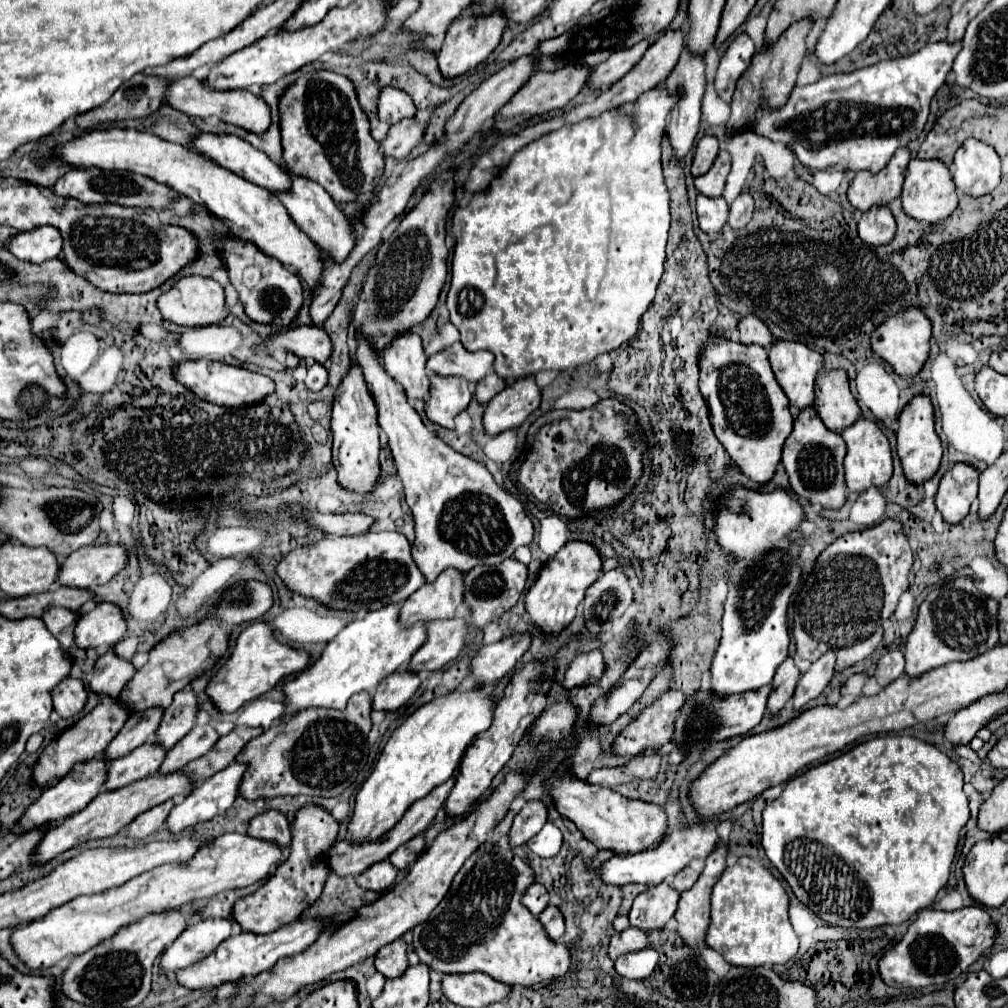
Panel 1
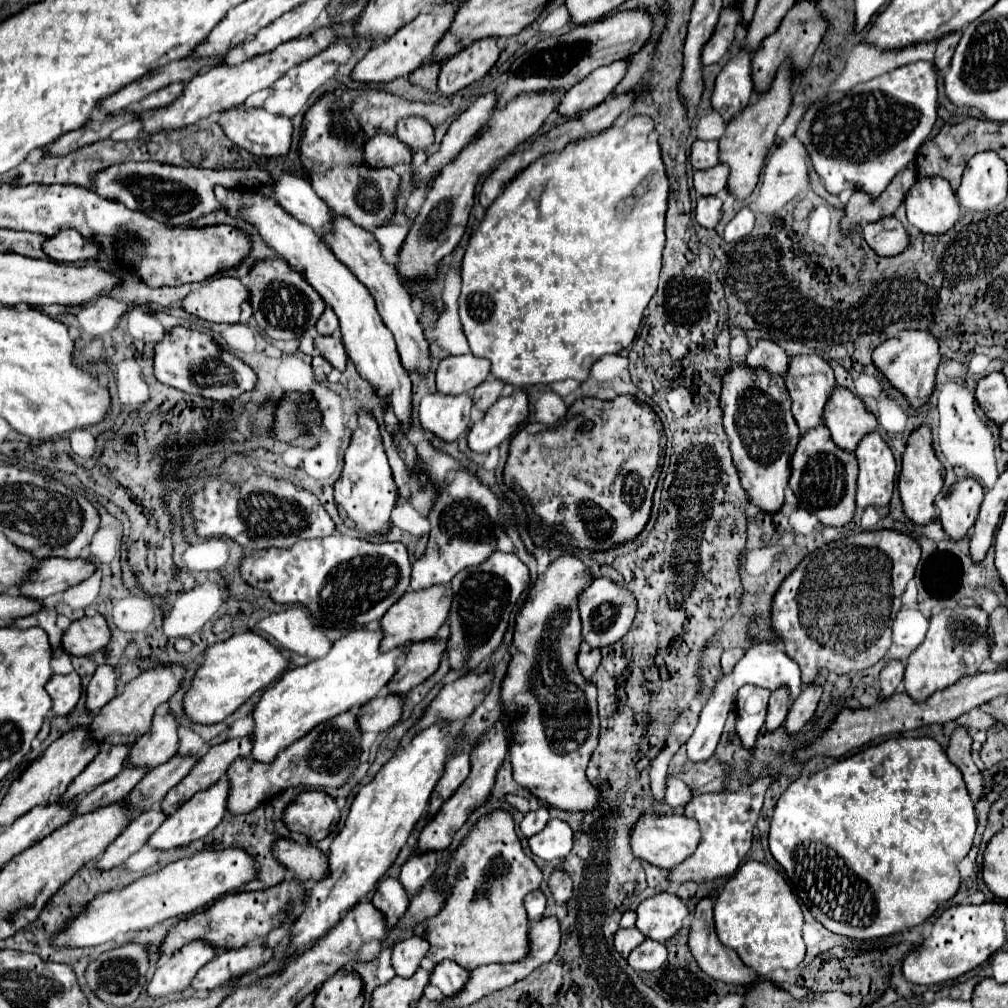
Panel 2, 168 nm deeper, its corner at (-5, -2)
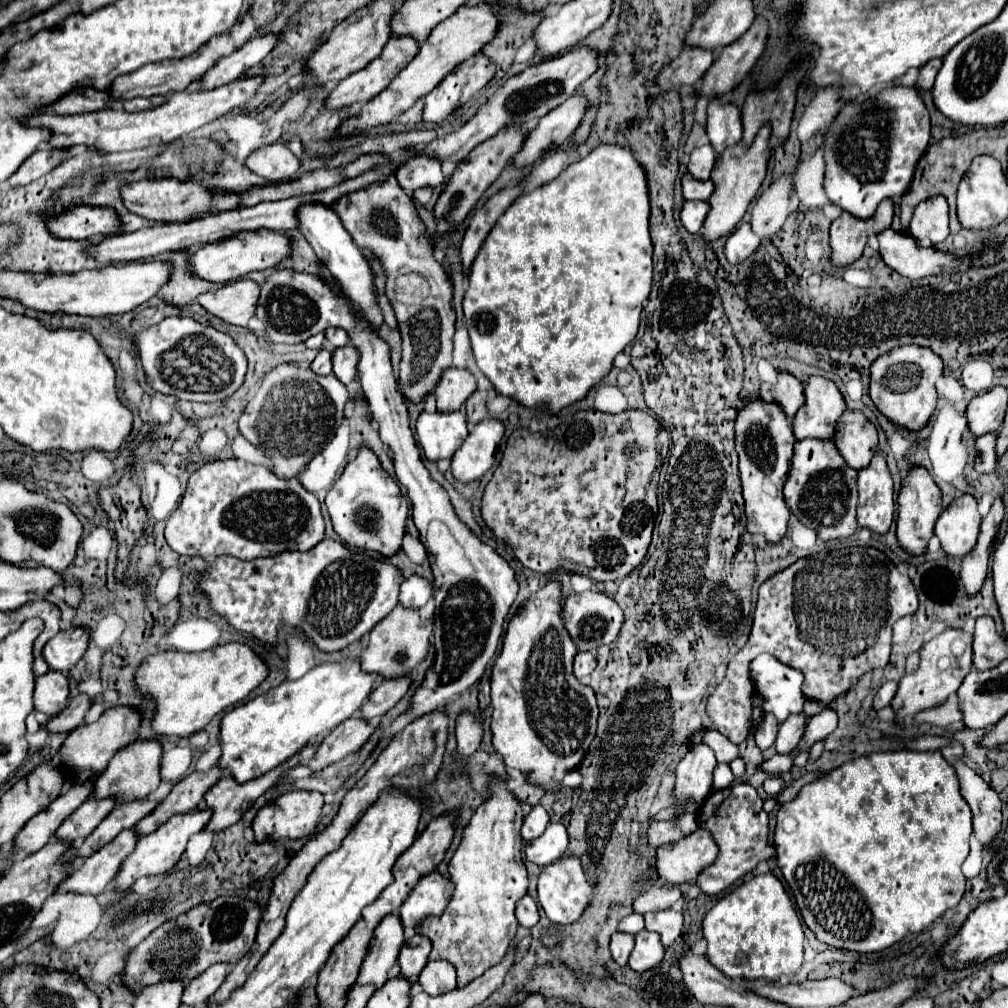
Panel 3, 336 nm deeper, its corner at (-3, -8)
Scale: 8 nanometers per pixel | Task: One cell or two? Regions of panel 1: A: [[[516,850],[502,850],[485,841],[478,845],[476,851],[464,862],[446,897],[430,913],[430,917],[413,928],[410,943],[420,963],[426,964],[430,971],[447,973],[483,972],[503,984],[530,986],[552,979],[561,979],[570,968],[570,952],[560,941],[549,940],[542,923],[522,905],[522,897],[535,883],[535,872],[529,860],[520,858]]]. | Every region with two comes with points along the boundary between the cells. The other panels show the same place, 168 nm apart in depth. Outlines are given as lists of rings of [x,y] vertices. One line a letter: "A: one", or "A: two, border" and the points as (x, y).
A: one

